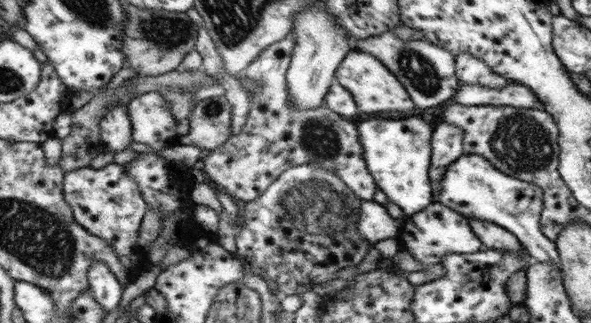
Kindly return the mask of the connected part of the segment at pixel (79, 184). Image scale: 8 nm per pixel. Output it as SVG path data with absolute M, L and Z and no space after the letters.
M113 162L100 169L79 168L65 173L63 179L62 200L73 212L77 224L82 225L90 234L103 238L114 248L130 280L148 270L146 262L149 261L151 265L154 262L150 260L149 252L140 249L136 242L147 204L136 181L125 173L125 164Z

